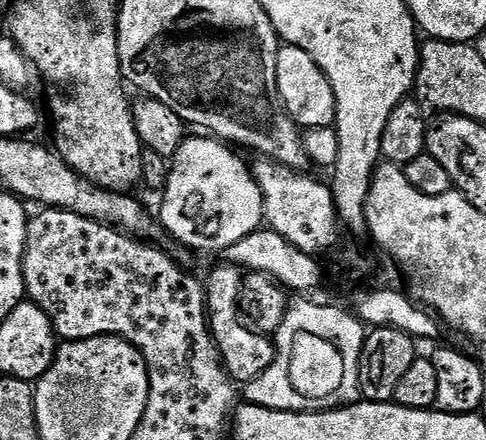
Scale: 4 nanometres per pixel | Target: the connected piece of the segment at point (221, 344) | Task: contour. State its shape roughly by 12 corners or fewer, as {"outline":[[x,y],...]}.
{"outline":[[227,261],[204,283],[208,328],[226,373],[247,385],[276,344],[242,318],[245,272]]}

